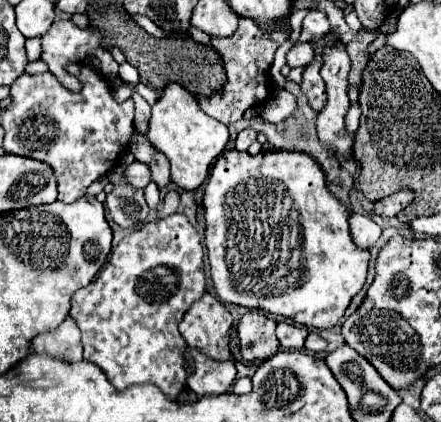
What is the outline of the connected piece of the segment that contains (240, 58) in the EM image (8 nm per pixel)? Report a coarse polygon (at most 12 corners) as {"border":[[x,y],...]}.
{"border":[[240,19],[214,37],[228,81],[198,97],[224,125],[270,95],[268,69],[288,33]]}

